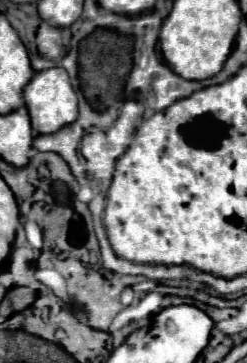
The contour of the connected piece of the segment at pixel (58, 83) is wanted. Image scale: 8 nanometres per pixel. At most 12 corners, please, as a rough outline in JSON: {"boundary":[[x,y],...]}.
{"boundary":[[45,69],[25,87],[39,135],[79,115],[67,71]]}

